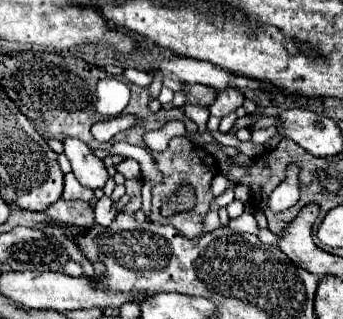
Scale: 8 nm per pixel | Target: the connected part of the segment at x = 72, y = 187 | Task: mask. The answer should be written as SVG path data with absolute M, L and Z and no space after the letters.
M74 173L64 175L64 193L62 199L70 201L70 199L82 199L82 201L90 201L94 197L94 191L90 191L88 187L82 187L78 183L78 179L74 177Z

